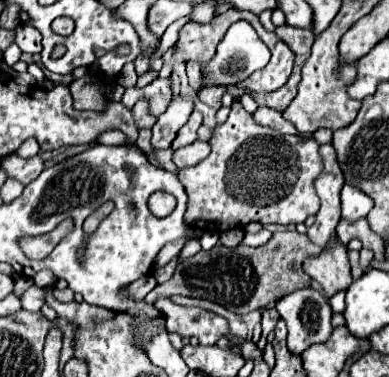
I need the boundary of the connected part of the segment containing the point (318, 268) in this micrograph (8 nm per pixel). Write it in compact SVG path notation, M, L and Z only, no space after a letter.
M336 240L330 242L330 246L318 258L308 258L304 270L316 282L320 282L328 298L340 290L348 290L348 286L354 282L347 247L340 246Z

